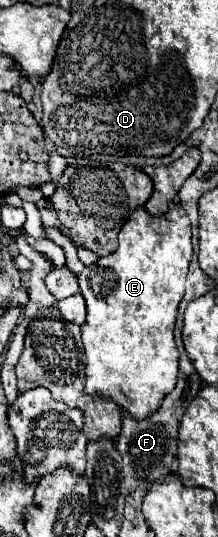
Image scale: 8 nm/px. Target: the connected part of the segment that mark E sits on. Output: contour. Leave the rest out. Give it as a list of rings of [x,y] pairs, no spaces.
[[[173,201],[169,211],[159,217],[149,215],[145,207],[135,209],[119,231],[117,251],[99,257],[77,277],[87,303],[87,321],[81,329],[87,357],[85,391],[89,395],[107,395],[135,419],[143,419],[171,393],[179,371],[173,329],[189,261],[189,217],[183,205]]]

